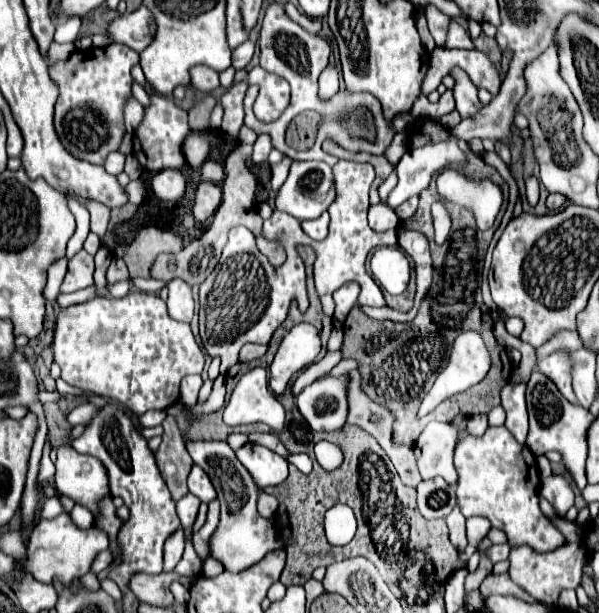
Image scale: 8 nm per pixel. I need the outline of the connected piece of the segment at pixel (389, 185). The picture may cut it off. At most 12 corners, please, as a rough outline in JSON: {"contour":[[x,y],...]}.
{"contour":[[393,171],[378,189],[382,203],[397,184]]}

